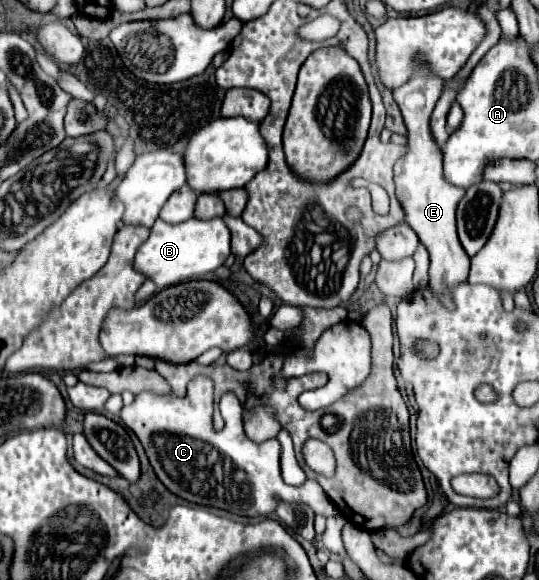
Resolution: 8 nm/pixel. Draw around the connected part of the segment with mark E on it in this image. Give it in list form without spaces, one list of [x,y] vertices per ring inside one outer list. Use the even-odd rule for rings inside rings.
[[[420,70],[408,84],[394,90],[394,100],[398,102],[406,128],[408,128],[408,148],[410,152],[396,162],[394,166],[394,182],[396,182],[396,196],[402,202],[406,212],[408,226],[418,234],[420,242],[426,246],[430,254],[430,288],[438,296],[440,304],[448,310],[454,310],[452,290],[468,280],[470,258],[466,256],[462,244],[456,236],[456,206],[458,200],[466,194],[466,188],[452,186],[444,180],[442,162],[440,162],[440,148],[432,140],[430,134],[430,114],[442,96],[444,80],[430,76],[426,70]]]

